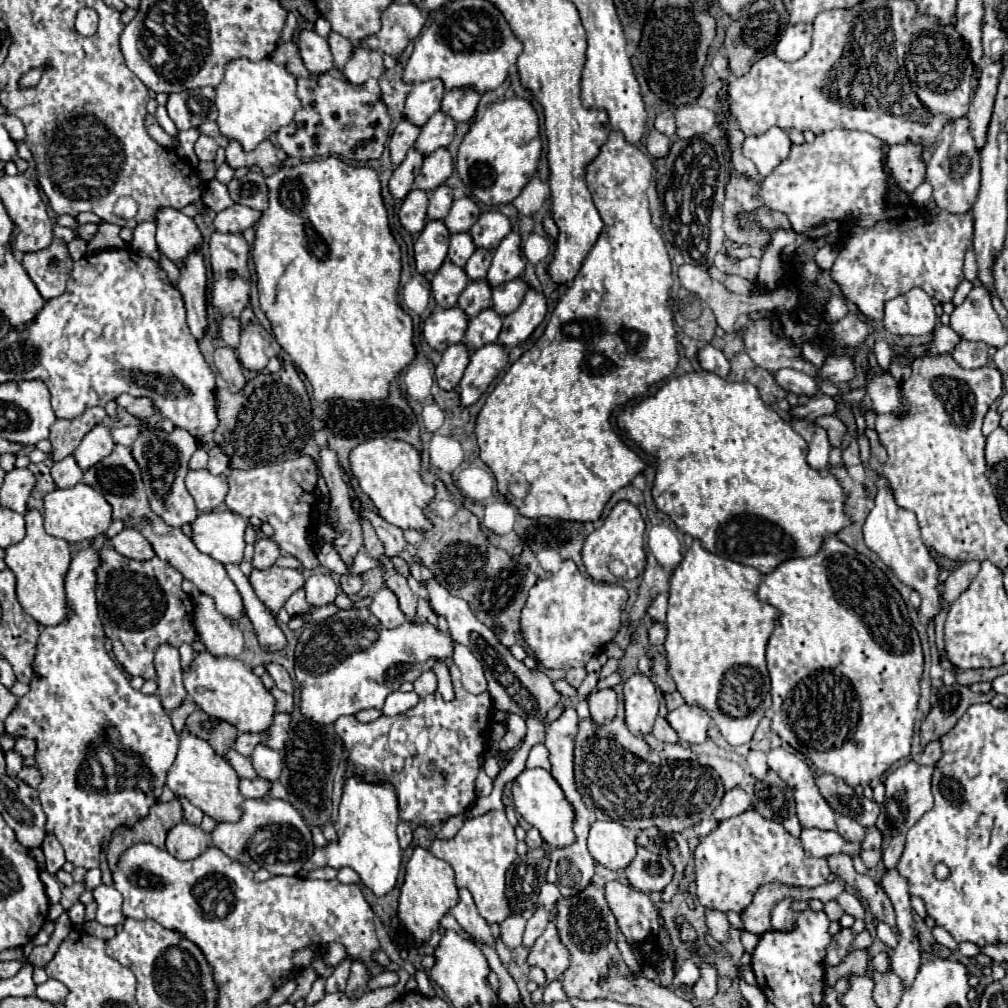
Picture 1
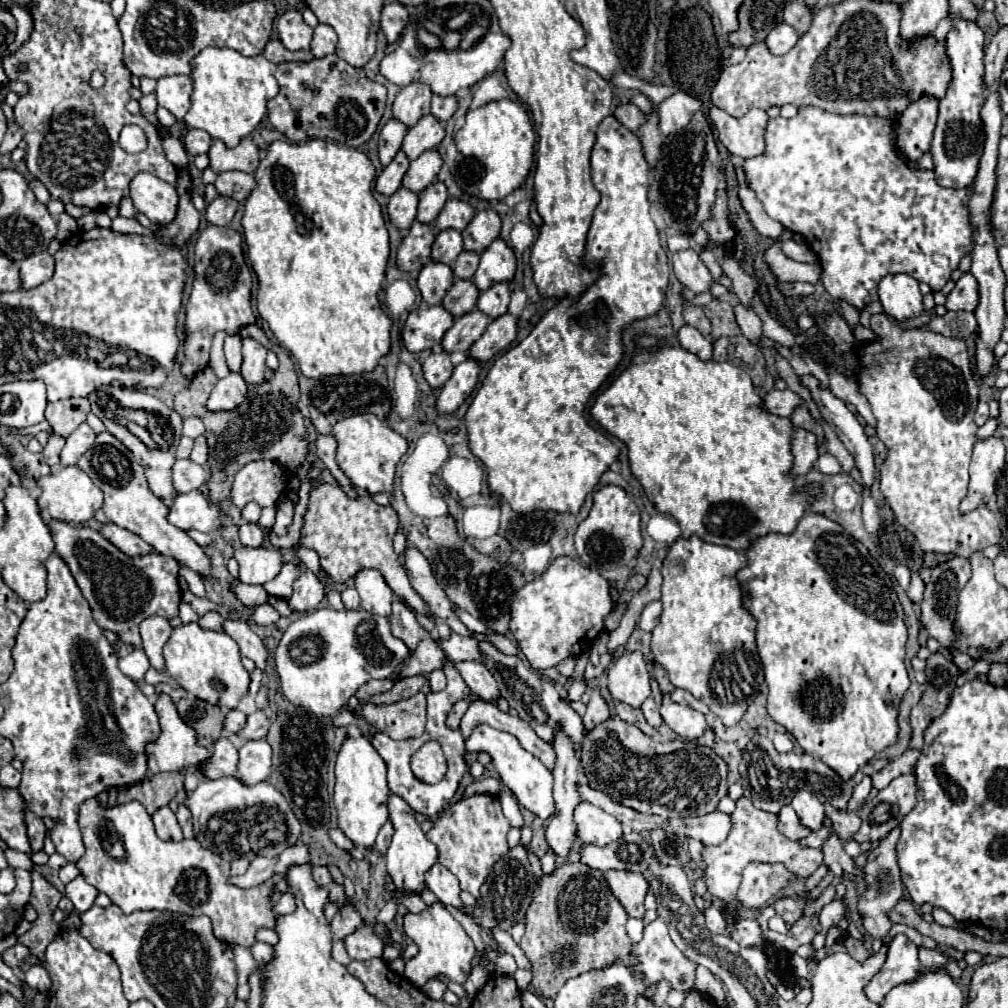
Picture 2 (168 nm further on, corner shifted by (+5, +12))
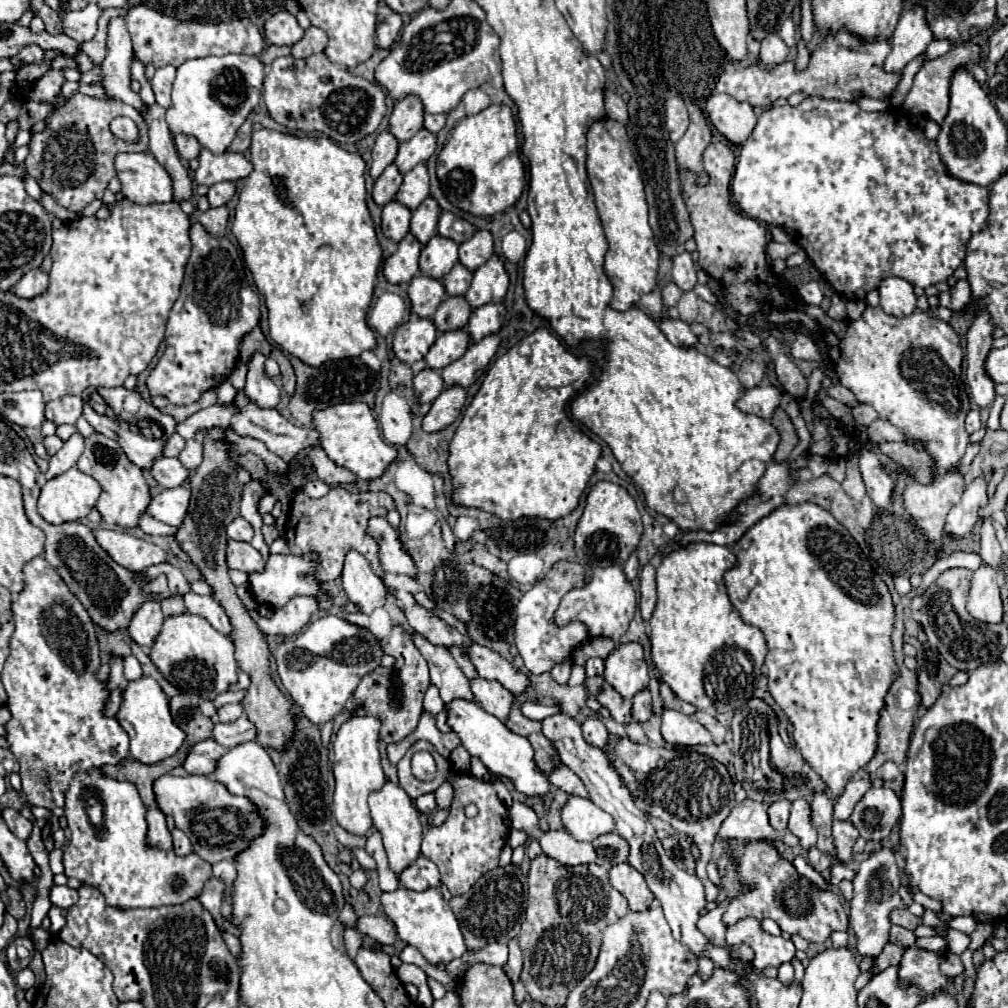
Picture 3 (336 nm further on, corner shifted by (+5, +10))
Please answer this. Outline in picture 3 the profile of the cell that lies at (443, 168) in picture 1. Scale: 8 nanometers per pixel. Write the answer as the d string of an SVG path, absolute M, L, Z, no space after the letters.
M418 164L410 172L404 174L404 182L396 194L396 200L408 206L410 210L416 210L418 204L430 194L430 178L426 164Z

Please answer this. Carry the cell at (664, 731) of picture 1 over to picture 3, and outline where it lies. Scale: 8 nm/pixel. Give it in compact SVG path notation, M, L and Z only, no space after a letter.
M642 690L634 696L634 708L632 708L632 716L636 722L648 722L652 718L652 698L648 690Z

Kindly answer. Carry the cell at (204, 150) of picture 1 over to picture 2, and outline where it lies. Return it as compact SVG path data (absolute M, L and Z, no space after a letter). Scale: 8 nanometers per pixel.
M190 130L184 136L184 148L190 156L206 154L206 150L210 148L210 142L212 142L212 138L204 130Z

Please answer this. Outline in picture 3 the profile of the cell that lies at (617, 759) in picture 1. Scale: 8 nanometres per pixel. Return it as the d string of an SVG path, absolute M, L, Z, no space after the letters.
M614 734L608 736L608 760L618 772L620 780L626 784L630 796L638 800L650 816L658 816L670 822L678 832L684 832L694 838L702 854L696 862L696 876L704 884L706 900L714 902L718 898L718 888L708 880L706 864L710 860L712 844L716 840L716 832L722 820L736 806L732 778L726 766L684 746L672 750L650 748L648 744L638 744L630 738L618 738Z

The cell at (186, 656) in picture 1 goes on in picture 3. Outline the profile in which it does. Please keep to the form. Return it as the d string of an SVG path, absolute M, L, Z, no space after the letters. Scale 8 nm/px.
M176 594L174 598L164 598L160 604L162 604L164 616L180 616L186 612L186 606L184 606L184 600L180 594Z

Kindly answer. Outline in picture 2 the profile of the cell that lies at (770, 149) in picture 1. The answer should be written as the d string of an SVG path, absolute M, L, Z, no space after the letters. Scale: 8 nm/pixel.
M710 104L708 116L718 130L720 142L728 148L730 154L738 158L754 158L754 154L762 154L764 142L762 134L766 130L768 114L764 110L752 108L744 116L734 118L722 108Z

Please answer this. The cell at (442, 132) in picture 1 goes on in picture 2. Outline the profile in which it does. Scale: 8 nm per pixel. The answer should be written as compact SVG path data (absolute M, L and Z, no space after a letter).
M428 114L408 130L402 142L402 150L410 160L416 160L426 150L434 150L442 142L442 138L444 138L442 124L432 114Z

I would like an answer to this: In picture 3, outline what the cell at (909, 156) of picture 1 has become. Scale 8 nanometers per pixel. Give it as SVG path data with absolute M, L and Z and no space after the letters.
M956 46L952 52L948 52L946 56L940 56L936 60L928 60L922 70L916 74L914 78L914 84L910 88L910 92L906 94L904 102L902 102L902 110L906 114L912 114L912 116L922 116L928 118L928 120L934 120L936 124L942 124L946 112L948 112L948 88L950 88L950 76L954 72L954 68L958 66L968 66L968 64L974 64L980 60L980 48L978 46Z

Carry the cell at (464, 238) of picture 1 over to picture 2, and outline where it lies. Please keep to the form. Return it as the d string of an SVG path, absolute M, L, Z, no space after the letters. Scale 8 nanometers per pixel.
M444 230L436 236L434 244L432 244L432 260L434 262L442 262L442 264L452 264L458 254L462 252L462 236L456 230Z

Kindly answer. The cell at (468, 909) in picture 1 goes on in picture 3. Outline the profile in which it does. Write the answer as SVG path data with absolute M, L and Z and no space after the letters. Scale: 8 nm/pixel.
M420 856L410 868L406 868L398 876L398 880L404 888L416 890L416 892L424 892L426 888L440 888L438 866L424 856Z

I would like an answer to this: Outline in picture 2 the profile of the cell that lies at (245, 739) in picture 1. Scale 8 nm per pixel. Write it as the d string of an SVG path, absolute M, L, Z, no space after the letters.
M236 708L226 712L224 732L228 732L228 734L236 734L244 724L246 724L246 714L242 714L242 712L240 712L240 710L236 710Z

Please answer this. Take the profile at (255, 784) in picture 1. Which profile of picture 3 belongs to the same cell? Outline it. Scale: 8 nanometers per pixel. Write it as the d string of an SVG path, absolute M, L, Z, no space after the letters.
M208 738L204 742L198 742L186 762L184 762L184 770L188 774L204 774L210 776L214 774L214 768L218 768L218 756L224 756L228 750L222 748L214 738Z

